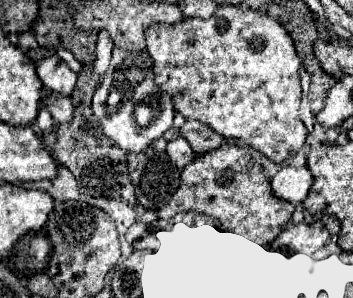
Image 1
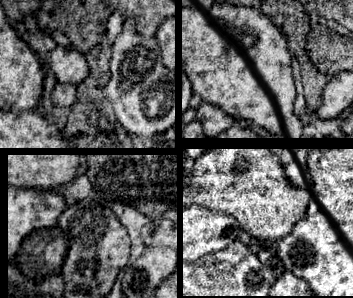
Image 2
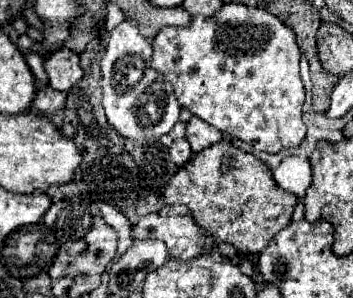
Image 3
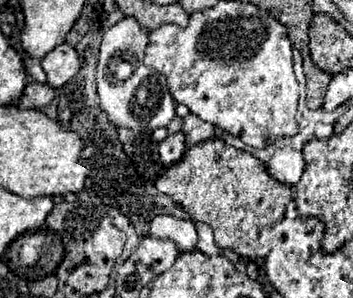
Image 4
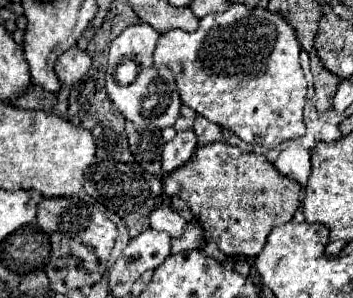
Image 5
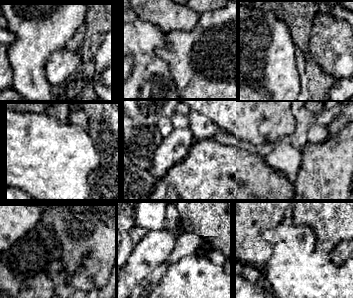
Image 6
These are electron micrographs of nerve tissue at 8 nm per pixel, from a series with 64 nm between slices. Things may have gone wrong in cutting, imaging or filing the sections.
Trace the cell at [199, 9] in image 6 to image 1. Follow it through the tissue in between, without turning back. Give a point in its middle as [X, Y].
[192, 6]

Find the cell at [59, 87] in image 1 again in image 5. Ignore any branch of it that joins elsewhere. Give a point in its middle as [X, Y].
[75, 63]

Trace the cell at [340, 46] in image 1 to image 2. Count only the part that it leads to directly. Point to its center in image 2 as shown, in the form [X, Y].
[331, 53]

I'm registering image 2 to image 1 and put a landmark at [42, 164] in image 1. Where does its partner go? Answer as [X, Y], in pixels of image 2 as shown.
[57, 164]

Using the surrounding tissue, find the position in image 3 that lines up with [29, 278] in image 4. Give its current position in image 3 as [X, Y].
[21, 275]

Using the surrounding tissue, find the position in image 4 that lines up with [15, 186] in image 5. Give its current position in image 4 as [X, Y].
[23, 189]

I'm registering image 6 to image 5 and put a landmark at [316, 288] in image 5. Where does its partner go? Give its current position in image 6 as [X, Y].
[326, 293]

